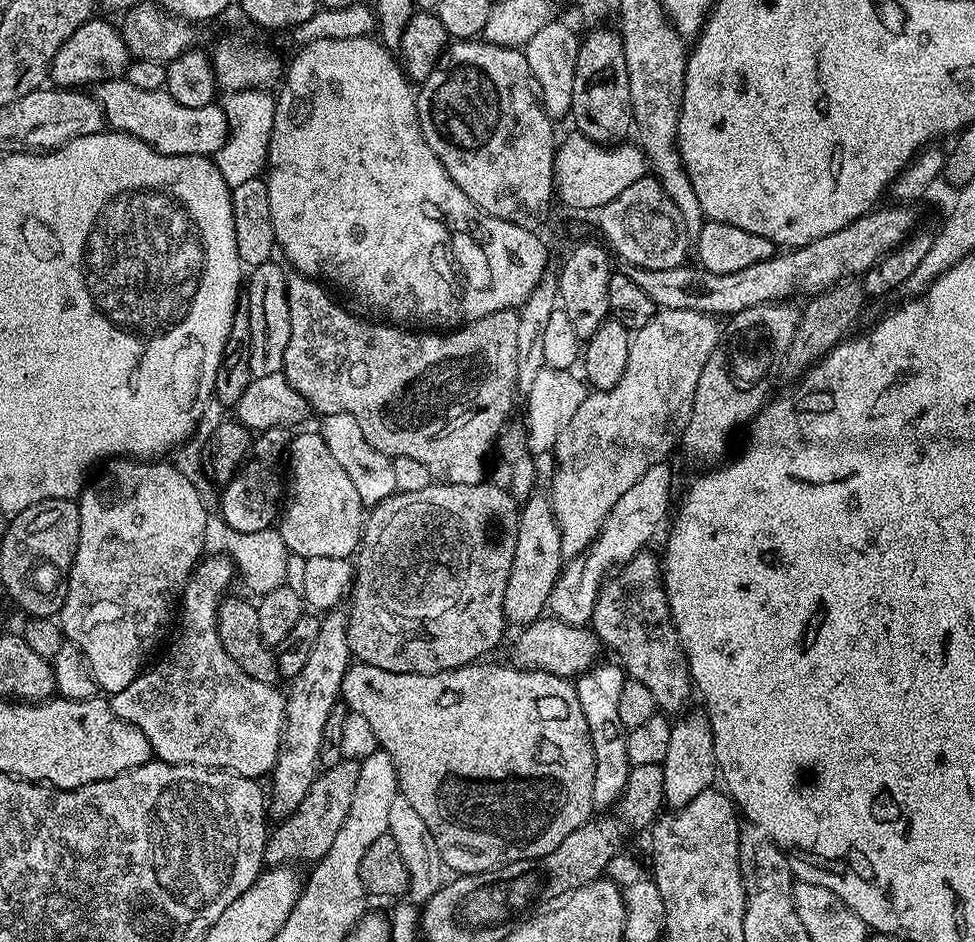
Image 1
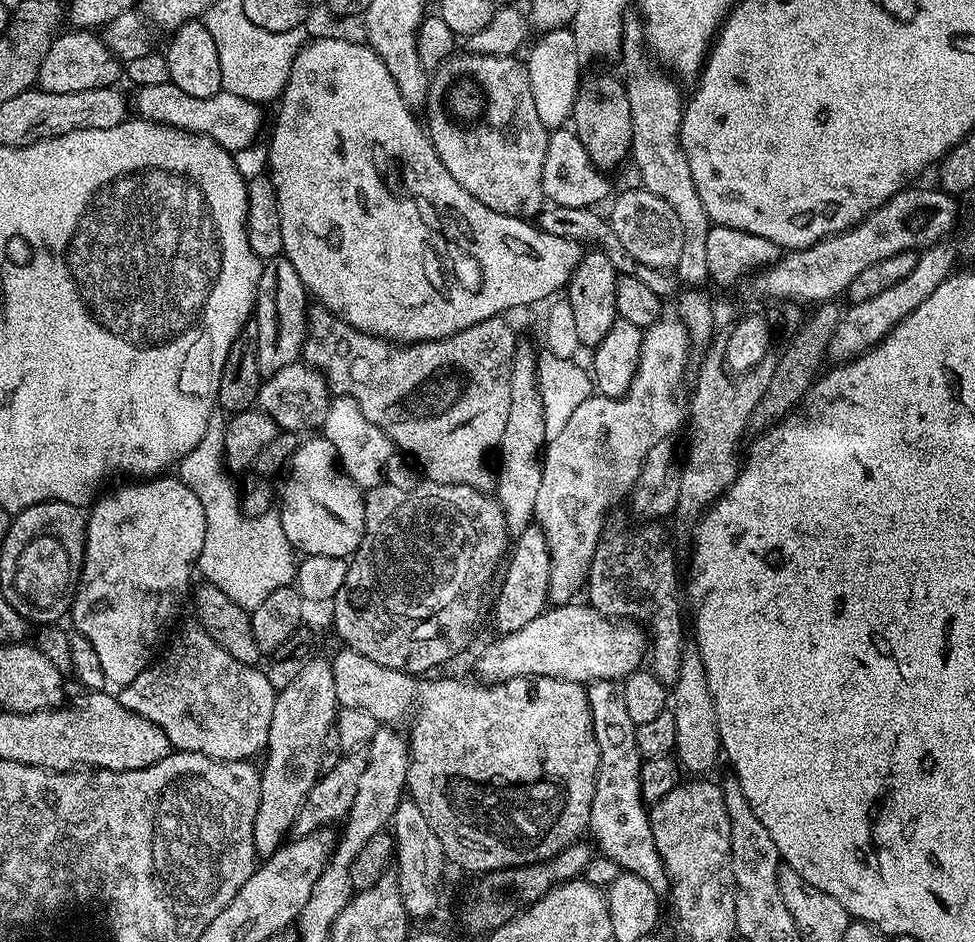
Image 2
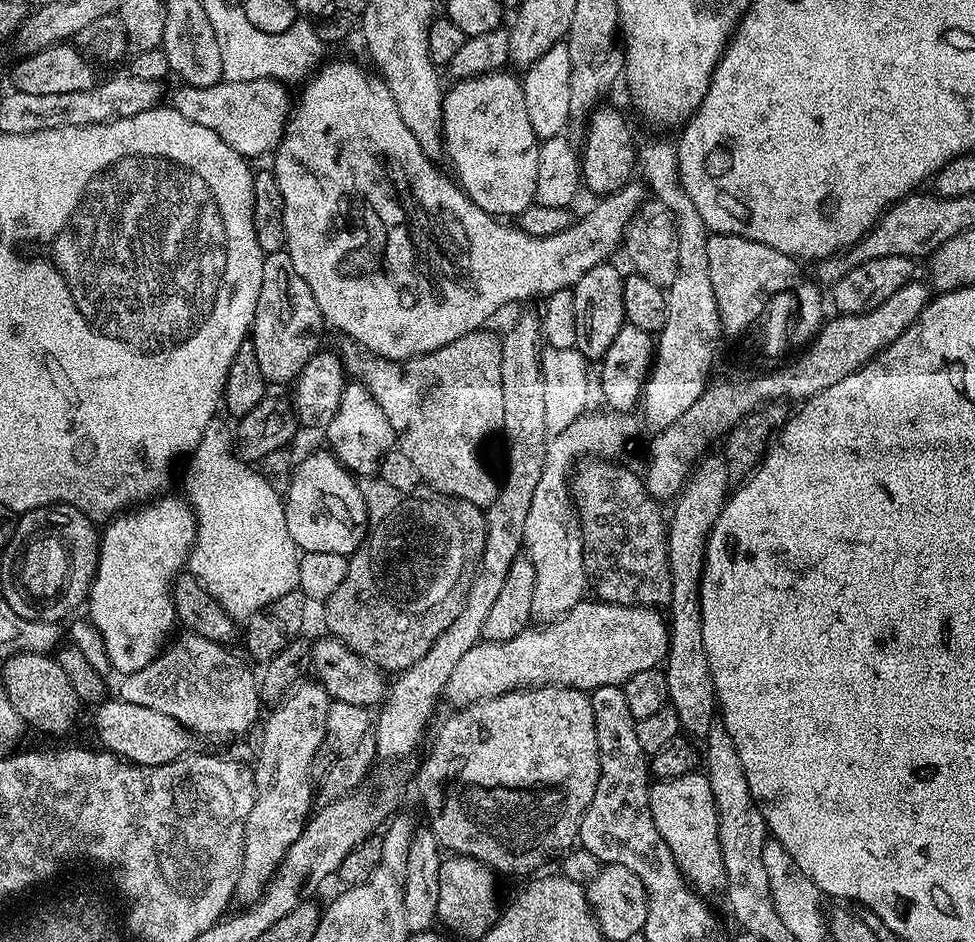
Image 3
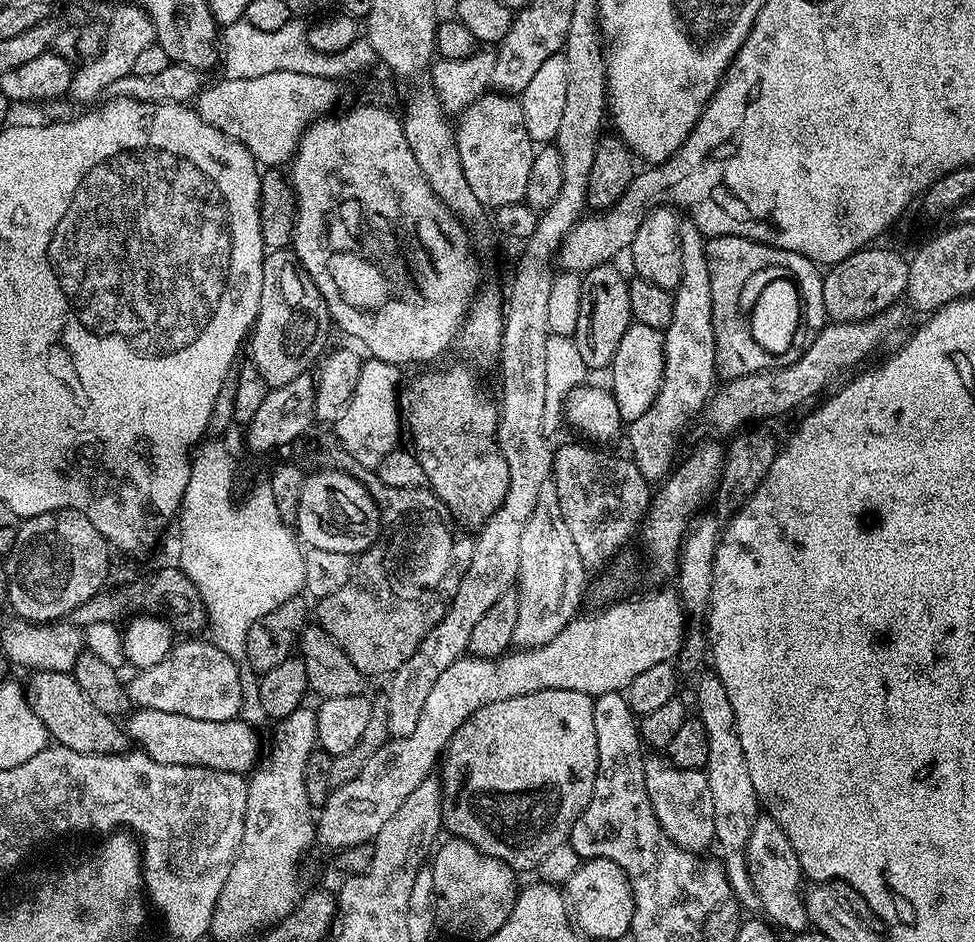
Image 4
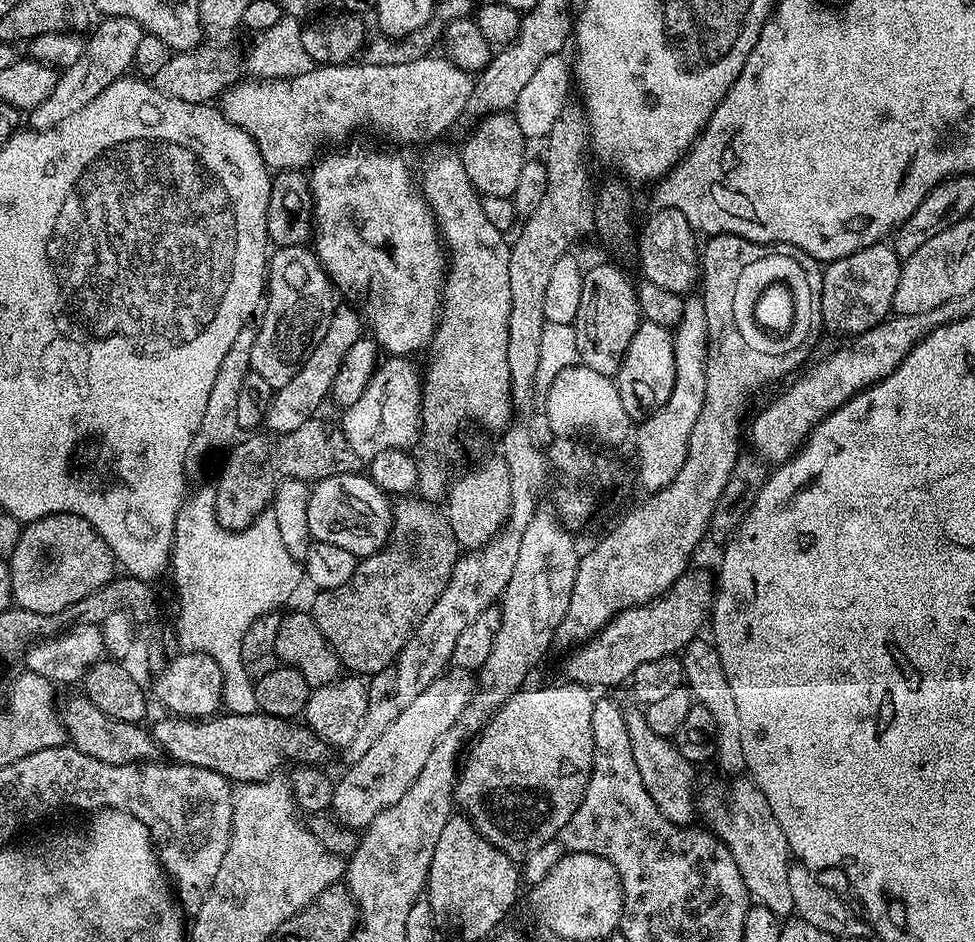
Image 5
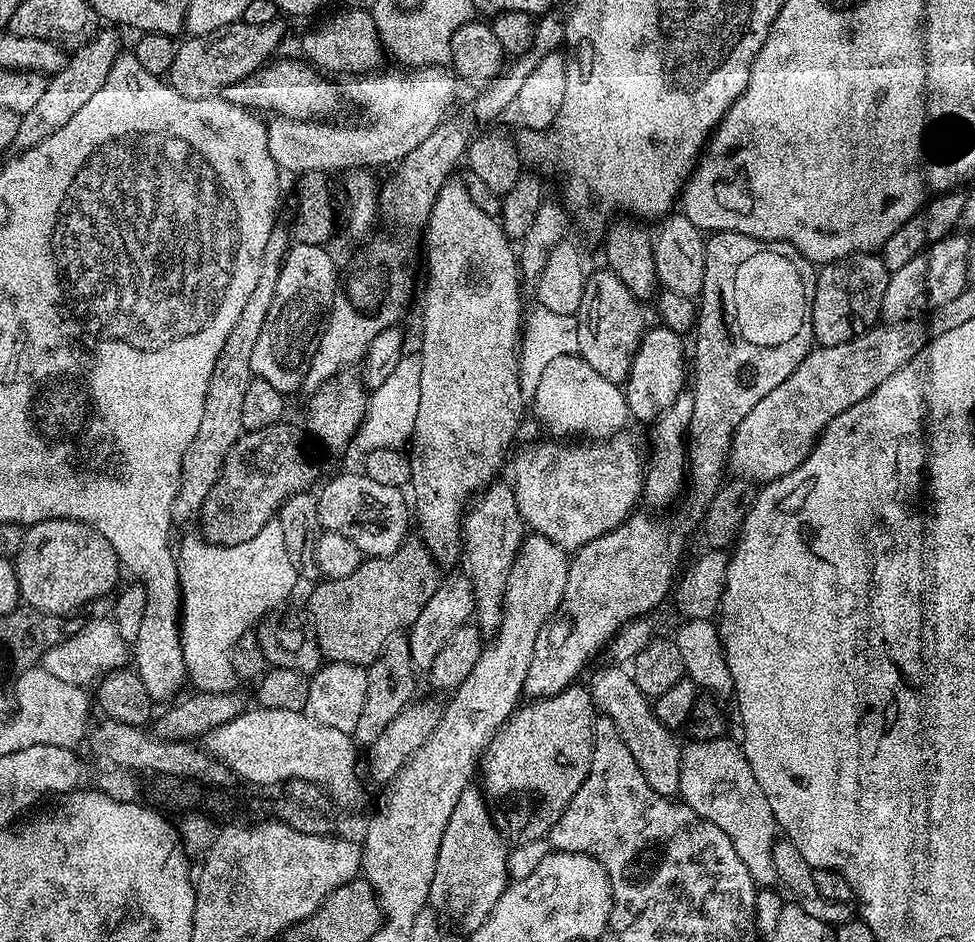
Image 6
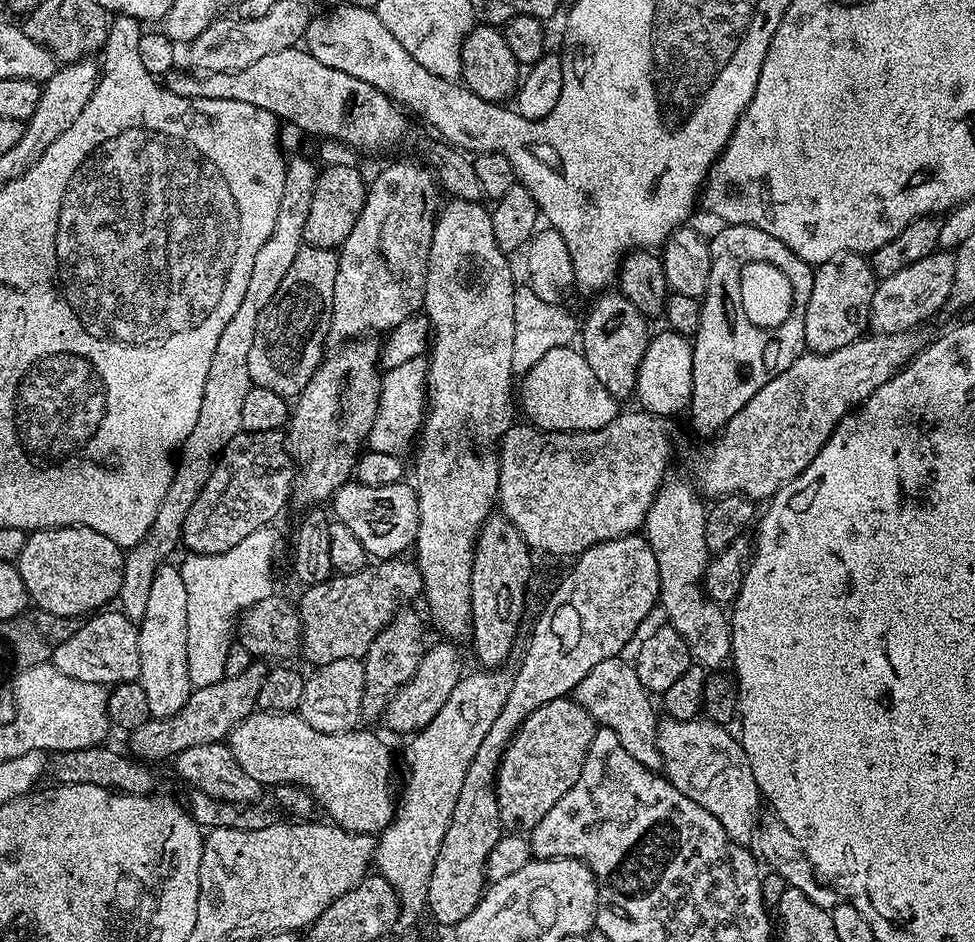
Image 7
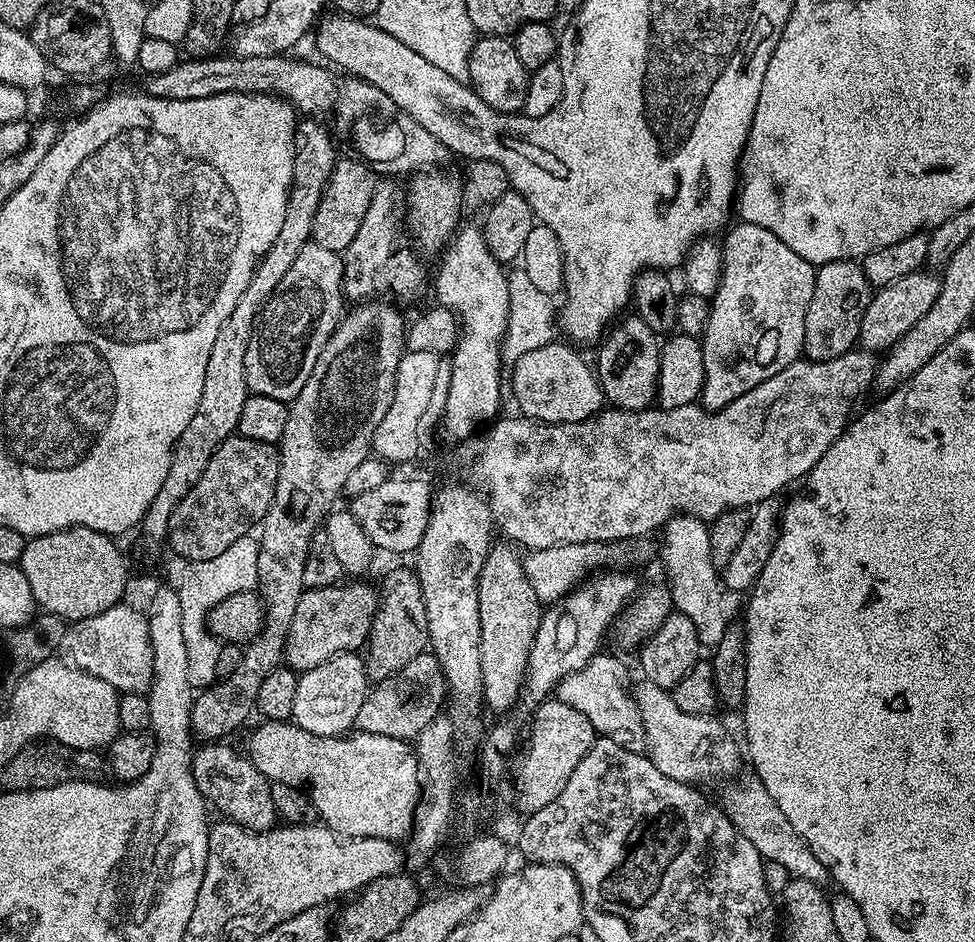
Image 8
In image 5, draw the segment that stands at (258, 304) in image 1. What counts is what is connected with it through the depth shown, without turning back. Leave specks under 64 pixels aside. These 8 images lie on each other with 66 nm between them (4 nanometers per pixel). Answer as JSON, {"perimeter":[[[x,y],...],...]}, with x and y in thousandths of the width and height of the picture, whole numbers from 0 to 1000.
{"perimeter":[[[303,259],[278,269],[273,290],[273,322],[261,359],[258,394],[269,397],[280,414],[293,410],[314,380],[318,380],[322,367],[330,363],[343,330],[341,310],[343,303],[319,262]]]}

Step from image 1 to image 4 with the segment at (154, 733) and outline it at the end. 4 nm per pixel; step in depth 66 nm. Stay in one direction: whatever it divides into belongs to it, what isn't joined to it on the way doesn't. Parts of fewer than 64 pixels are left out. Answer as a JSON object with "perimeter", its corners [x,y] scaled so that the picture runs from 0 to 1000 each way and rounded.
{"perimeter":[[[189,677],[189,680],[177,683],[176,689],[170,694],[170,699],[166,699],[166,703],[162,703],[162,707],[154,707],[153,709],[143,710],[138,714],[139,719],[134,723],[130,723],[129,729],[131,731],[132,744],[139,752],[153,752],[154,754],[170,754],[170,758],[191,758],[191,762],[203,762],[204,764],[214,764],[215,766],[228,766],[229,764],[240,764],[247,759],[247,751],[252,740],[252,731],[246,727],[246,715],[242,711],[244,709],[243,702],[238,701],[212,678],[201,679],[205,677]]]}

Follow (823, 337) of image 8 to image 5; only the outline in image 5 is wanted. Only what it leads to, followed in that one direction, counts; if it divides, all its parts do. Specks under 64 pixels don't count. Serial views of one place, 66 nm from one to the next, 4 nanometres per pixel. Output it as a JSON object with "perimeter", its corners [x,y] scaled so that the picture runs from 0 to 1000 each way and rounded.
{"perimeter":[[[910,258],[893,259],[868,274],[859,274],[848,281],[845,294],[839,297],[839,335],[853,352],[863,352],[869,359],[877,359],[888,350],[907,343],[915,331],[917,308],[921,306],[924,275]]]}

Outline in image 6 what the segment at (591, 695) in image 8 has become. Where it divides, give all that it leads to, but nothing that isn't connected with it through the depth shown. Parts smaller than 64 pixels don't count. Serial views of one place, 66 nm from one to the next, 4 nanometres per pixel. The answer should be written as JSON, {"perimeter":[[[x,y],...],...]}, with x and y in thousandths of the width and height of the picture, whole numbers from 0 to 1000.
{"perimeter":[[[628,707],[632,709],[619,709],[607,718],[605,734],[607,746],[612,757],[624,760],[636,776],[638,788],[650,800],[650,809],[654,817],[675,839],[675,843],[692,846],[697,839],[697,800],[699,792],[693,788],[690,774],[679,771],[675,766],[670,748],[666,740],[654,732],[647,712],[640,707]]]}

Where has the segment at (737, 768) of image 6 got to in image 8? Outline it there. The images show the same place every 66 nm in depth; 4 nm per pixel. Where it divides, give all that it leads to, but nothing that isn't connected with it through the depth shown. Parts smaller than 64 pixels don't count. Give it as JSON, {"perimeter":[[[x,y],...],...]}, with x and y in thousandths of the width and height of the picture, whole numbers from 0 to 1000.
{"perimeter":[[[663,721],[651,727],[652,748],[658,758],[658,766],[663,775],[663,801],[666,807],[683,822],[683,826],[691,826],[701,832],[723,834],[737,824],[747,824],[761,807],[761,794],[751,787],[743,769],[730,758],[705,756],[695,752],[688,734],[677,730]]]}

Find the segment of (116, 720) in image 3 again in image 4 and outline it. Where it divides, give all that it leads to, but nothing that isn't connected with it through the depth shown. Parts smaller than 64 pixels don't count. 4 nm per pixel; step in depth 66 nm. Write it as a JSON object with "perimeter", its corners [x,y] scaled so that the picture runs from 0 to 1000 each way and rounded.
{"perimeter":[[[139,752],[130,757],[130,764],[132,787],[143,797],[158,805],[158,809],[178,813],[207,813],[215,817],[250,822],[264,810],[268,801],[267,786],[263,782],[264,774],[247,762],[215,766],[191,762],[191,758],[170,758],[170,754]]]}

